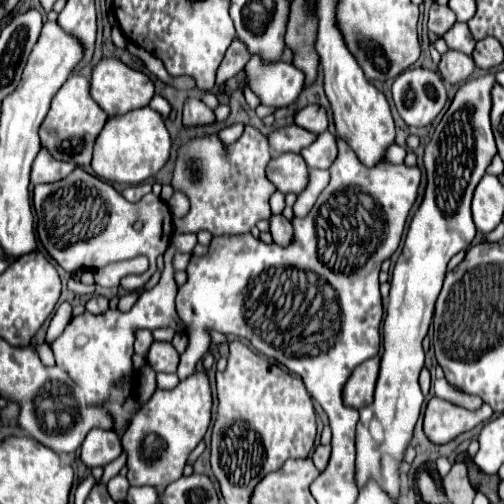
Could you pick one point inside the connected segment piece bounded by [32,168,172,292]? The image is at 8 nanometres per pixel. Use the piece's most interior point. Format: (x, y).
(103, 227)

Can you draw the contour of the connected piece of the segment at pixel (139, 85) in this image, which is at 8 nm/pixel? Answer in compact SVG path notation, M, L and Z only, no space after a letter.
M108 58L108 60L102 60L94 68L92 80L90 80L90 94L108 116L122 116L126 112L148 106L148 102L154 96L154 82L150 80L150 76L146 76L138 70L132 70L124 62Z

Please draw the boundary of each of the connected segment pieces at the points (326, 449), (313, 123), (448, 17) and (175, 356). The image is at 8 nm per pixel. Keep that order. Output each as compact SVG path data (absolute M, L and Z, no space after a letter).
M320 444L320 446L314 450L312 460L314 460L314 464L316 464L318 470L324 470L324 468L328 466L328 460L330 460L330 446L322 446L322 444Z
M310 104L310 106L302 108L302 110L296 114L296 124L298 124L300 128L306 128L306 130L314 132L314 134L322 134L322 132L328 130L330 120L328 120L328 114L326 114L326 110L324 110L322 106Z
M432 4L430 8L430 18L428 18L428 30L444 36L452 26L456 24L456 16L448 6L440 6L440 4Z
M154 342L148 352L148 362L156 372L176 372L180 354L170 342Z

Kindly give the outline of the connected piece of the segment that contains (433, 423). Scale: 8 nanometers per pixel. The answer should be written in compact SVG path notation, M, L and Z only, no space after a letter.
M432 398L424 412L424 432L432 444L446 444L458 434L490 420L494 410L484 404L480 410L466 410L442 398Z

